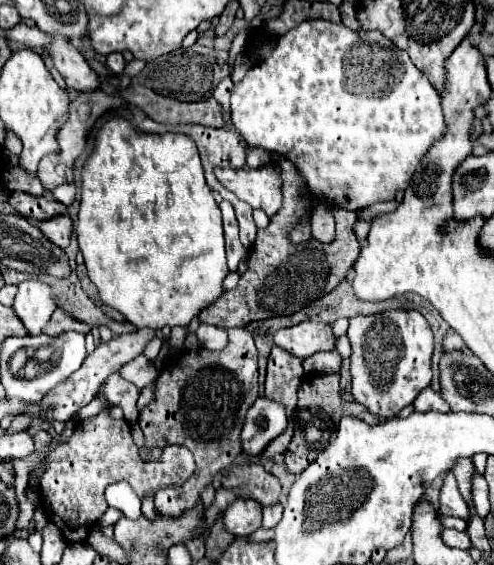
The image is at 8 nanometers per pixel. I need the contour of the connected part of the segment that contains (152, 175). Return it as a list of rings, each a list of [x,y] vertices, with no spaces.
[[[111,117],[99,129],[95,147],[81,169],[81,203],[75,231],[89,279],[99,289],[101,301],[123,313],[139,329],[189,325],[201,309],[223,293],[221,283],[227,275],[227,261],[221,211],[205,181],[199,149],[187,135],[149,135],[137,131],[129,119]]]

